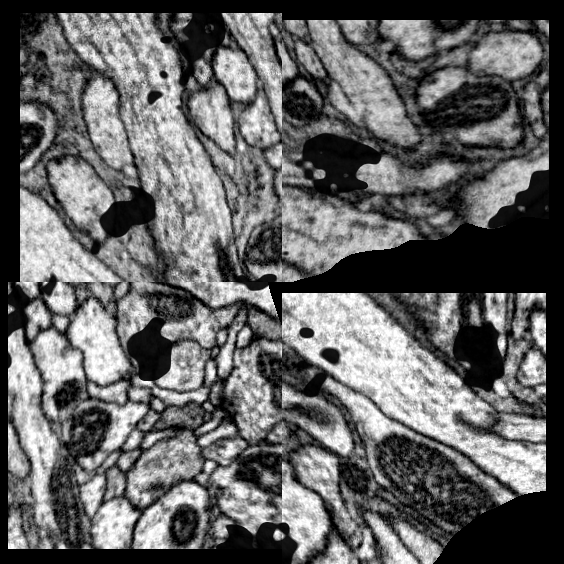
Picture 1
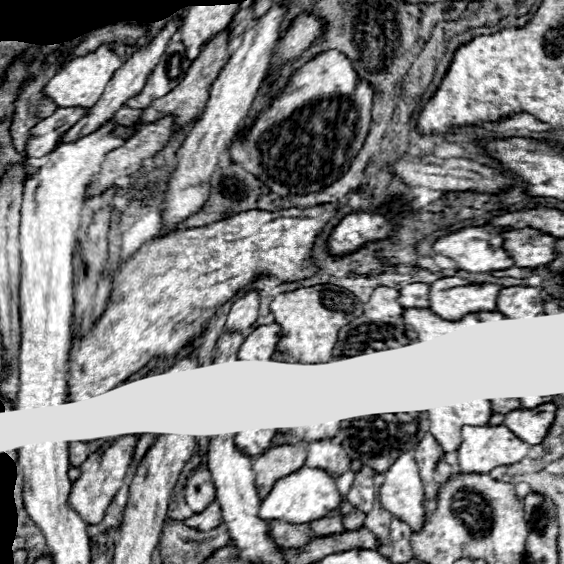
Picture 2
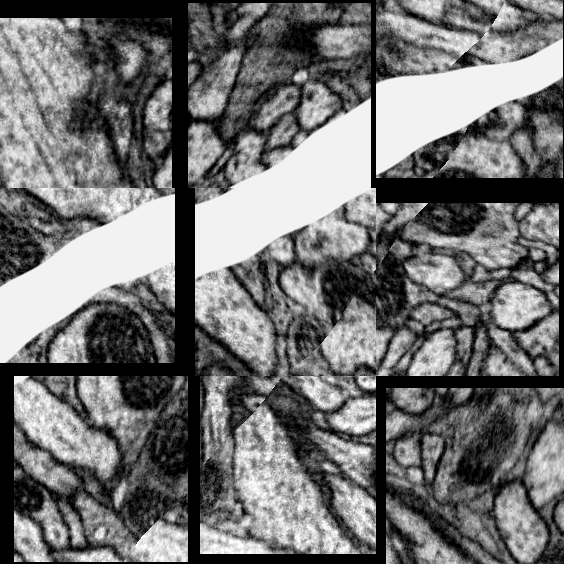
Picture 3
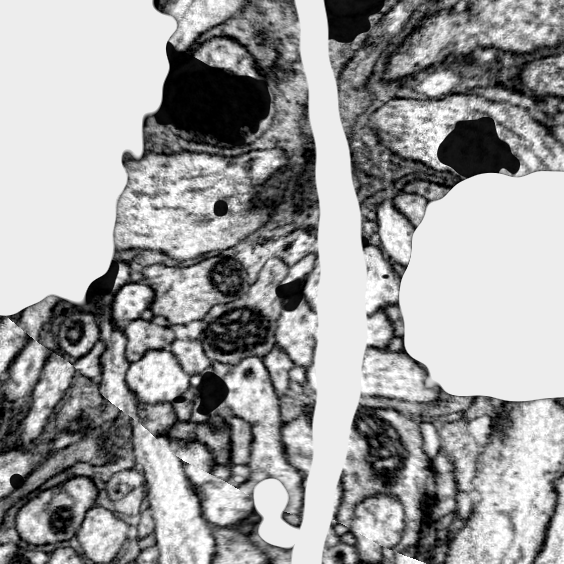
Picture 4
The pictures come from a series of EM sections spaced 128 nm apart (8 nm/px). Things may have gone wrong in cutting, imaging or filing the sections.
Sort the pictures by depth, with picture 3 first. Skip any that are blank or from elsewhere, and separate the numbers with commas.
3, 2, 4, 1

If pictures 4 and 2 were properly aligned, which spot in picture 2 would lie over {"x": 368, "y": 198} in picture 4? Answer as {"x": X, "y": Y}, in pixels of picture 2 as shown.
{"x": 433, "y": 242}

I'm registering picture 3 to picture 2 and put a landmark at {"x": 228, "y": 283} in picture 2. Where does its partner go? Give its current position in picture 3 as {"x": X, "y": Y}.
{"x": 303, "y": 410}

